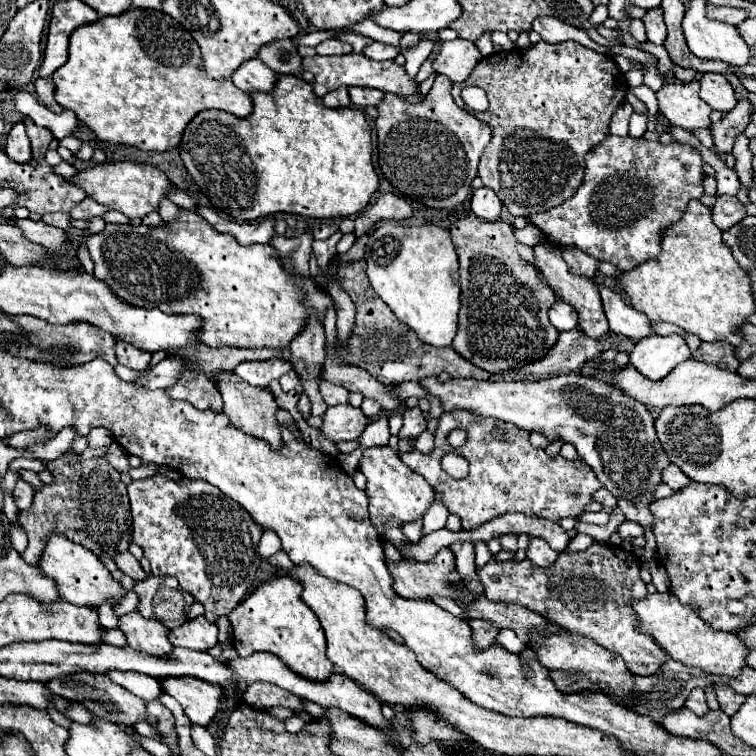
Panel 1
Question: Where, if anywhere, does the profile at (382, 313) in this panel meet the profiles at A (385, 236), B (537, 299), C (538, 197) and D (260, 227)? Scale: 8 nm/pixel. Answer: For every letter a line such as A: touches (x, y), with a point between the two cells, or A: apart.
A: touches (395, 315)
B: touches (470, 362)
C: apart
D: apart

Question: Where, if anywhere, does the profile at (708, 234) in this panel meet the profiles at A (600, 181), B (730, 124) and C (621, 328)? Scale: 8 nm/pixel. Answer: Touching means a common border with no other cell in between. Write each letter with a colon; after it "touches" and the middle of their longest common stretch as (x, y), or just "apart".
A: touches (662, 238)
B: apart
C: touches (635, 307)

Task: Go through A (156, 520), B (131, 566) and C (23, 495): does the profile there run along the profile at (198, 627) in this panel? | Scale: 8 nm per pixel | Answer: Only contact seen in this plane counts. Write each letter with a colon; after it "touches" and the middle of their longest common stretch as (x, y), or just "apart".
A: touches (208, 619)
B: apart
C: apart

